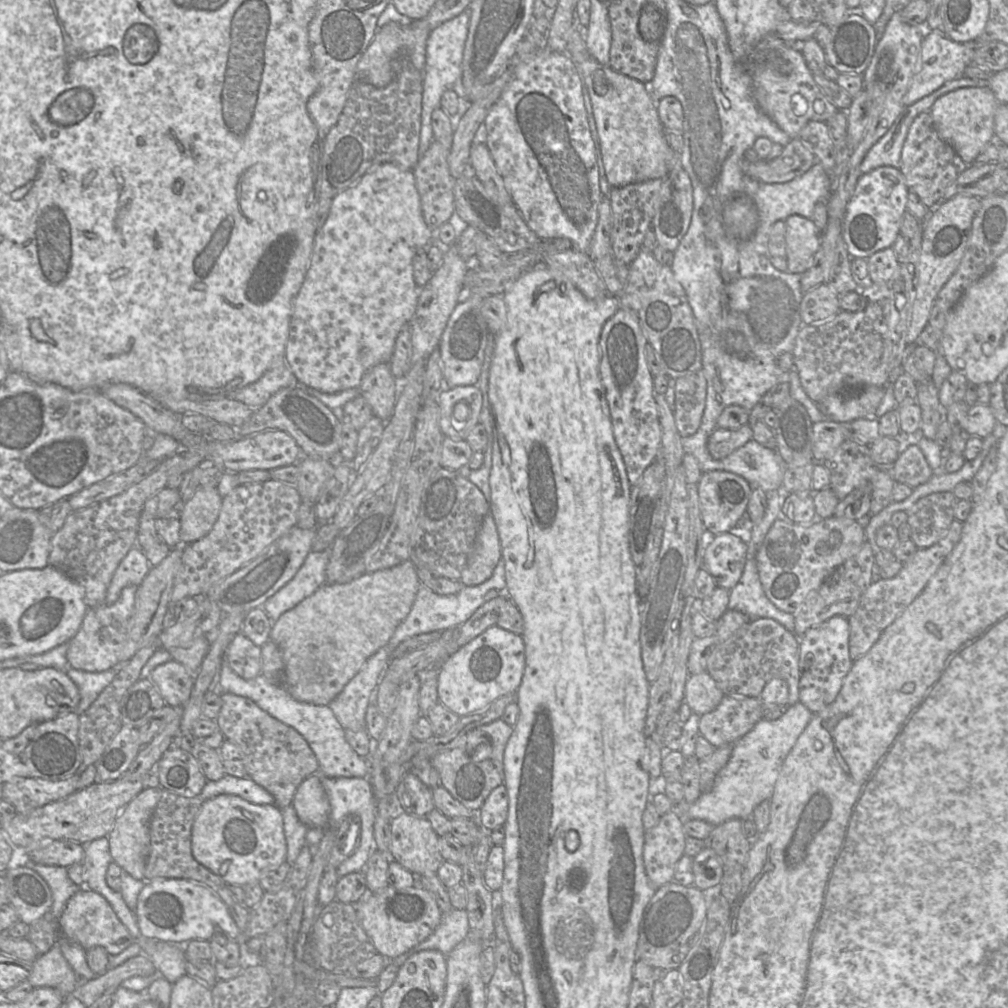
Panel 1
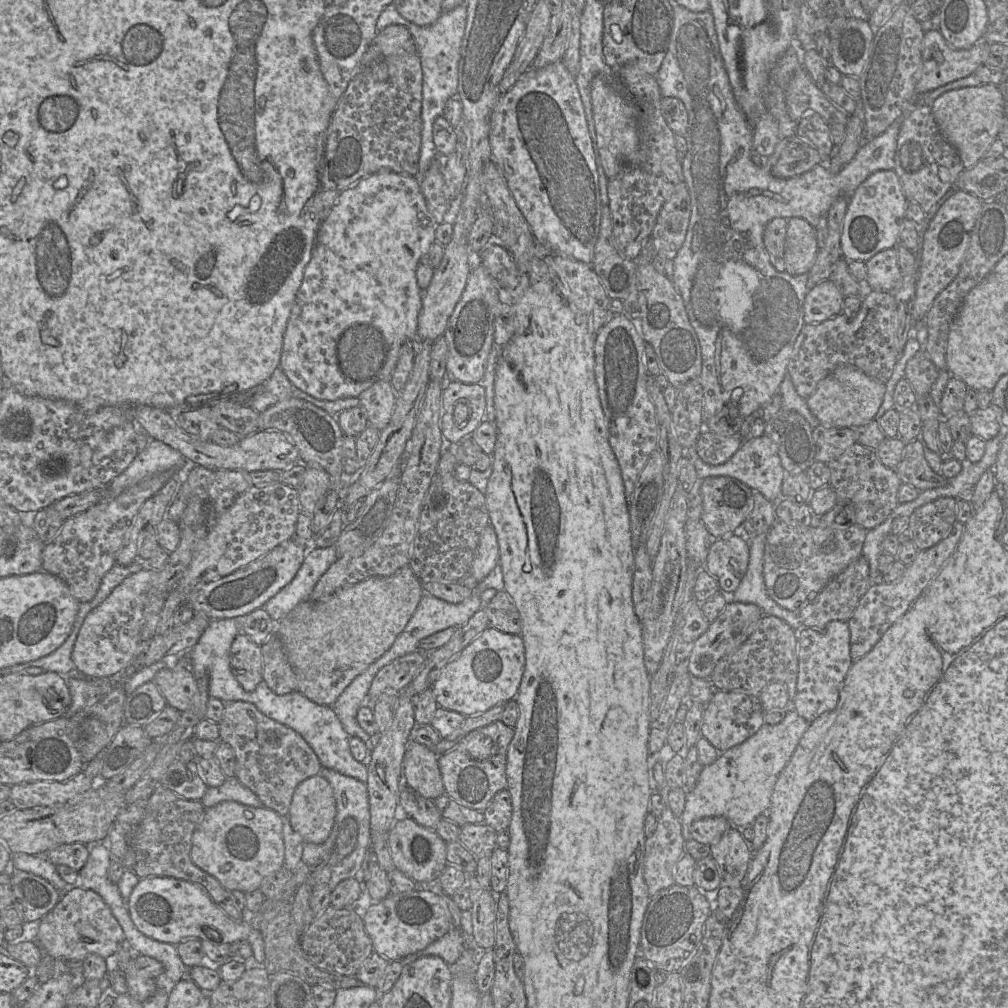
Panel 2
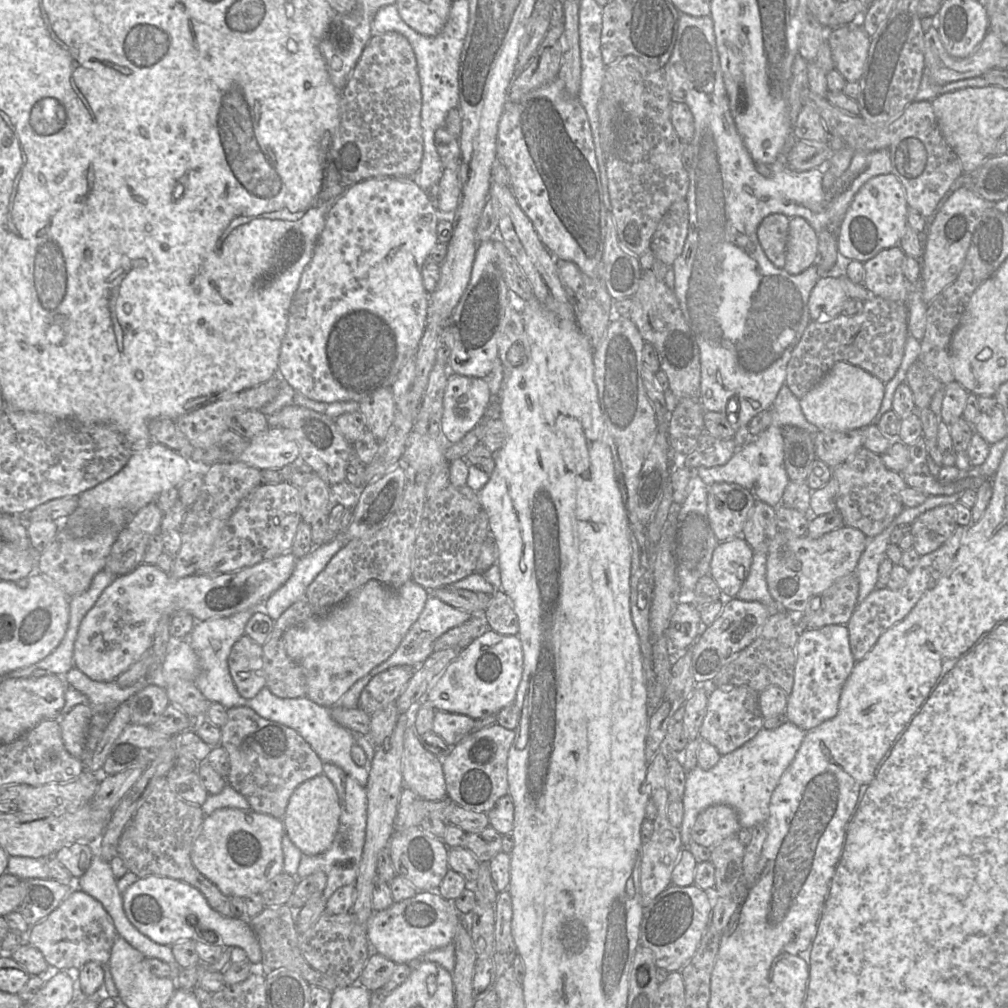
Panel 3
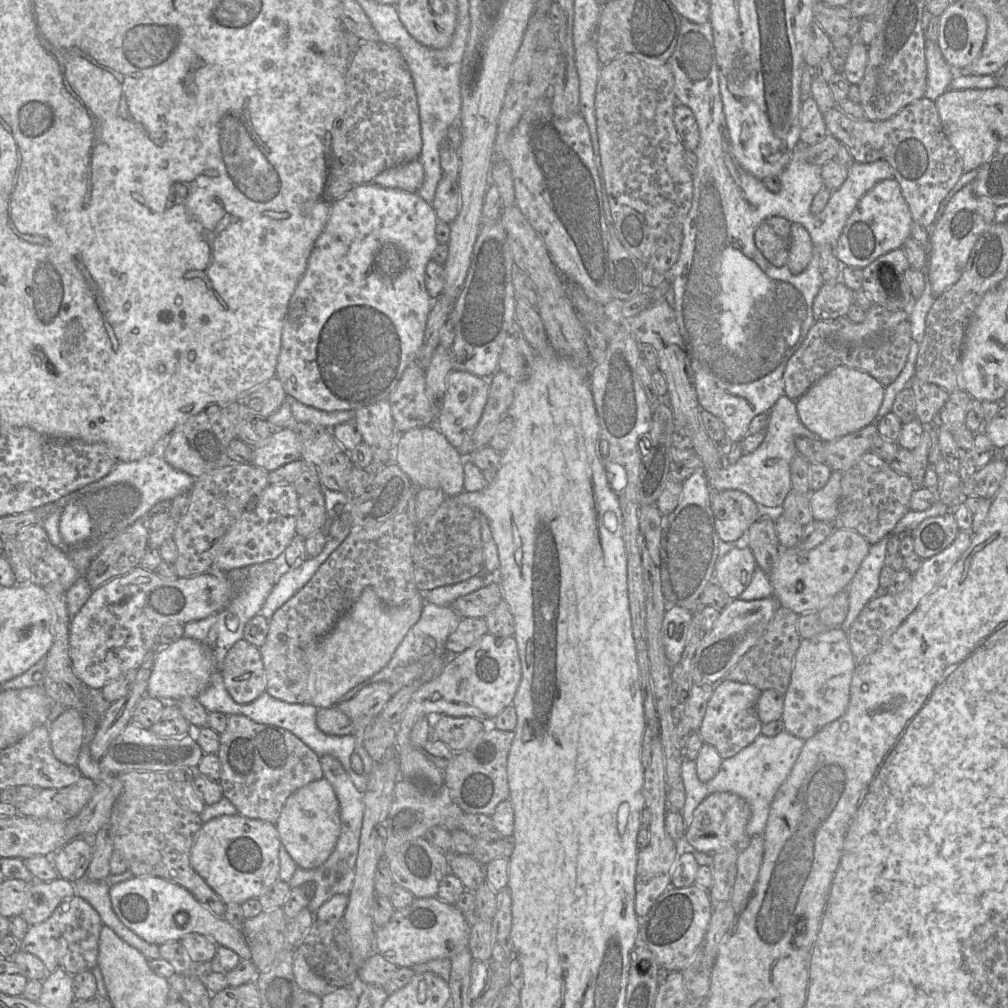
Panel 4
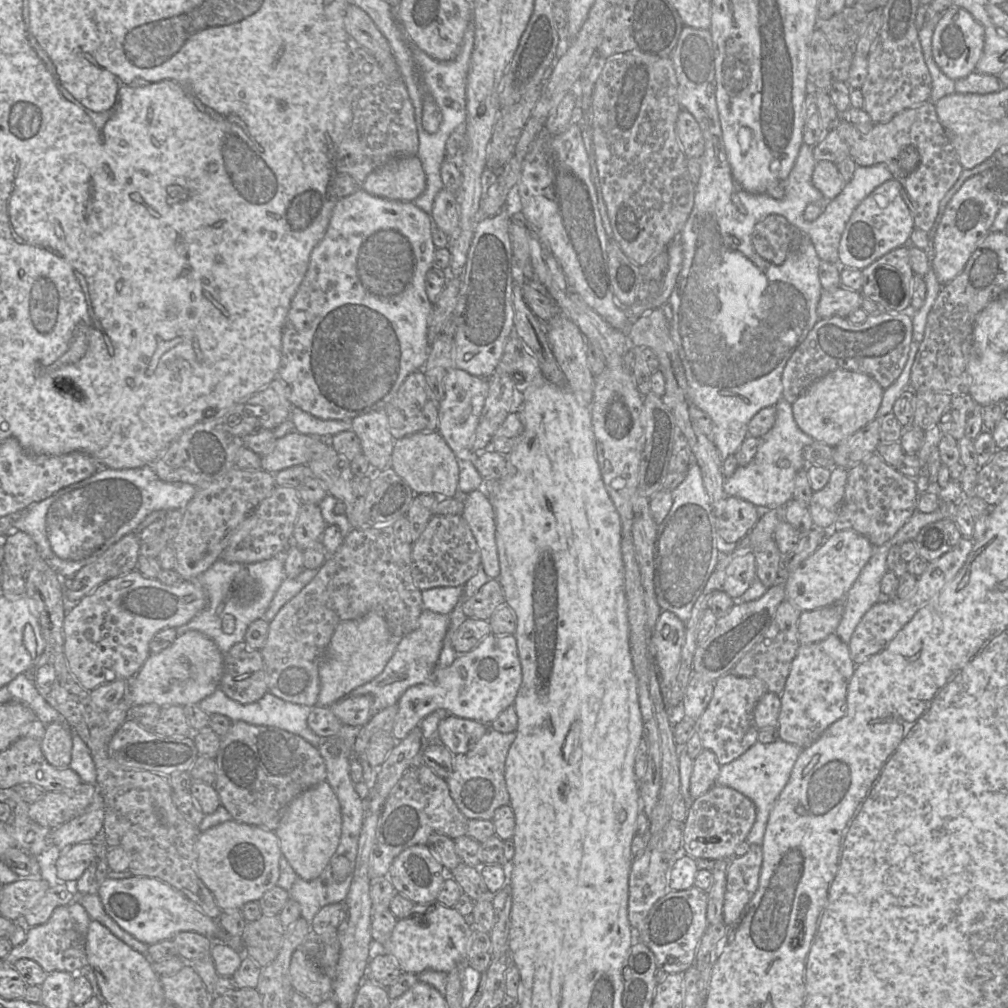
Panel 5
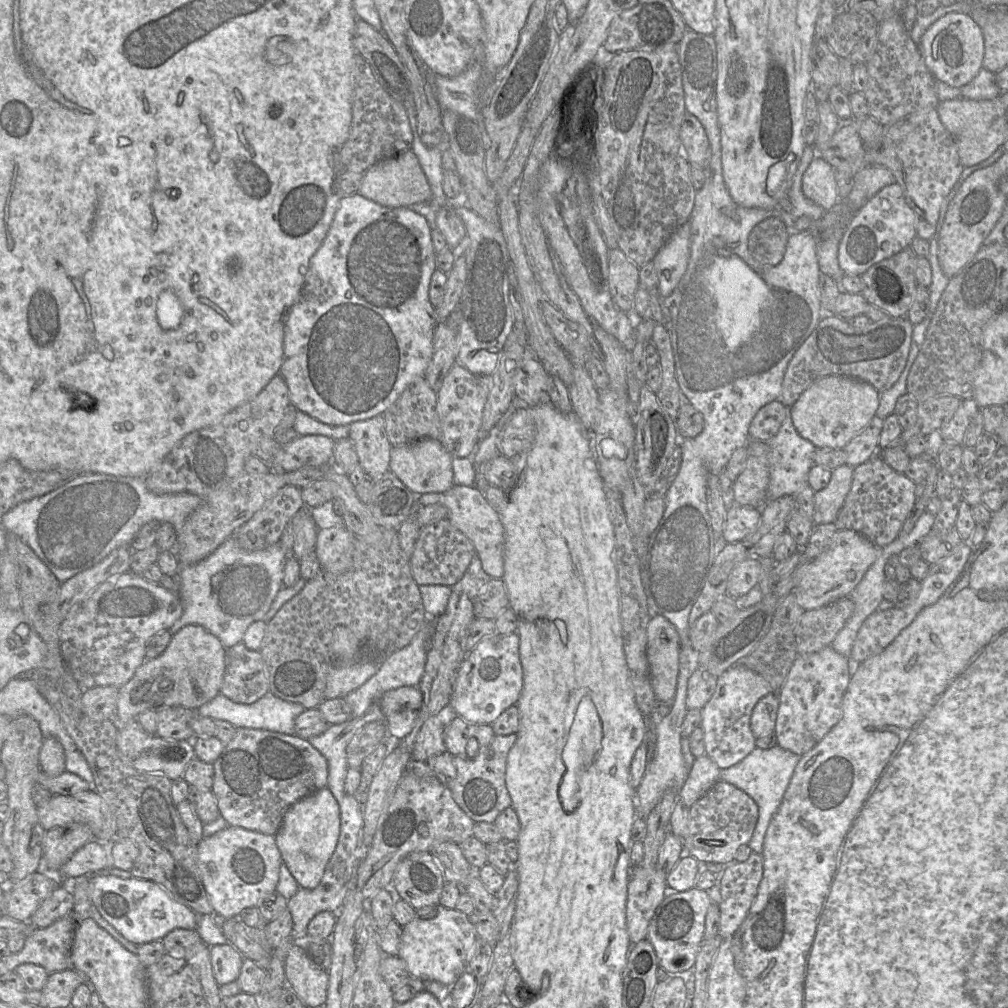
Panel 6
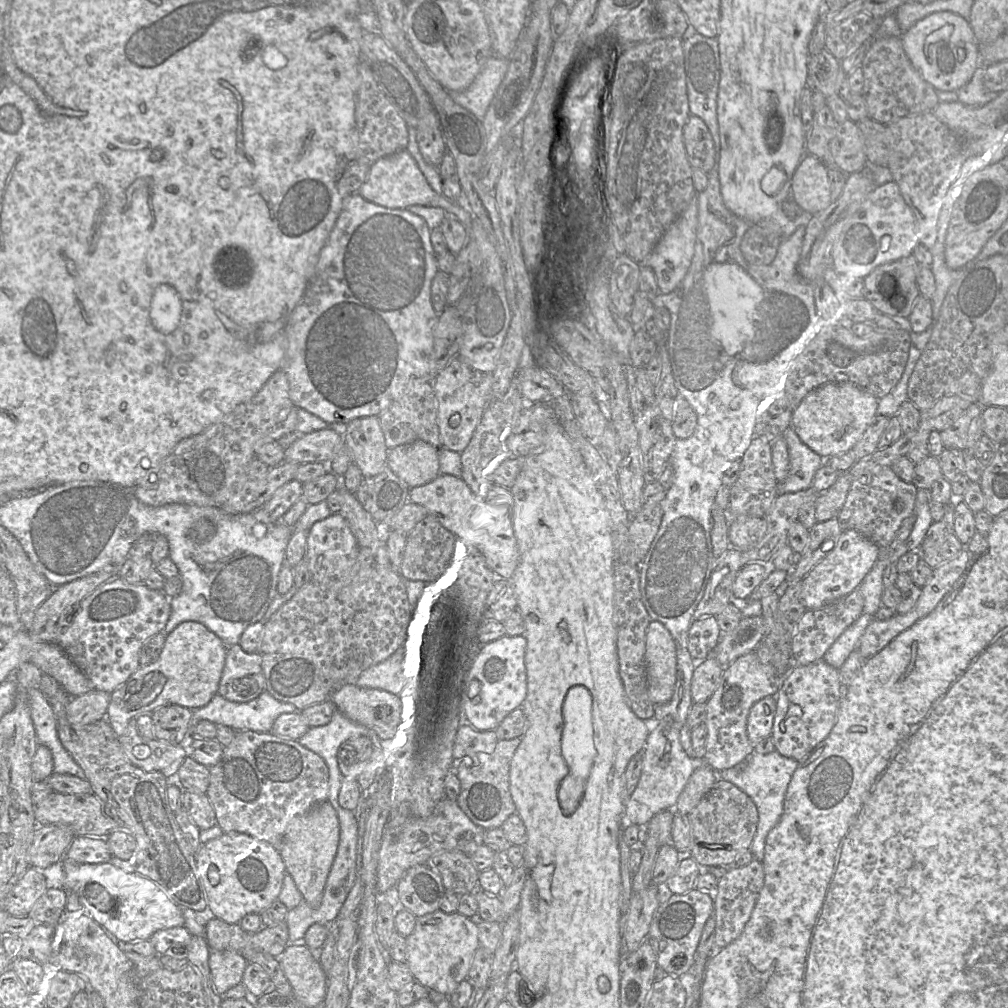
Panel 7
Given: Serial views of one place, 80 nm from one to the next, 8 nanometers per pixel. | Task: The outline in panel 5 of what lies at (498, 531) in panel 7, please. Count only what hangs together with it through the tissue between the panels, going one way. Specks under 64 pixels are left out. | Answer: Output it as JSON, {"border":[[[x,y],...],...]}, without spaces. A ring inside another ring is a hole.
{"border":[[[481,490],[463,496],[461,516],[469,525],[481,554],[481,566],[491,579],[498,579],[500,564],[496,543],[496,521],[493,507]]]}

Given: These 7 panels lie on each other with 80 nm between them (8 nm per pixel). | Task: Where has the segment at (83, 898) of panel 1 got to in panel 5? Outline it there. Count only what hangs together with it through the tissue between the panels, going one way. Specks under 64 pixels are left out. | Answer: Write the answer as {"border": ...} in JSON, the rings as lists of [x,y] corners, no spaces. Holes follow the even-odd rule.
{"border":[[[77,900],[58,906],[45,923],[28,927],[25,940],[14,946],[2,961],[13,966],[17,960],[28,958],[36,961],[46,973],[63,971],[75,975],[88,965],[86,943],[91,920]]]}

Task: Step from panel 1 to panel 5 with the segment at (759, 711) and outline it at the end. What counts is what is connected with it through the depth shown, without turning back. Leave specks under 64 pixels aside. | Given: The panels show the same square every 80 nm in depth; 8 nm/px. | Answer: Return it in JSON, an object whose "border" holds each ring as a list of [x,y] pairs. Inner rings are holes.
{"border":[[[727,673],[714,682],[713,696],[697,721],[697,731],[704,749],[711,750],[721,766],[739,758],[758,741],[759,729],[754,721],[754,709],[766,692],[766,683],[756,677]]]}

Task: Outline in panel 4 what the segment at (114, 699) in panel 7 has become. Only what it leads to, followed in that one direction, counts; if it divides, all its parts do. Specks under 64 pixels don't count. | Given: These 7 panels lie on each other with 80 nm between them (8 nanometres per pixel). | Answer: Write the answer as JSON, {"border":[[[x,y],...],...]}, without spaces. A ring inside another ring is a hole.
{"border":[[[182,637],[156,653],[146,695],[165,703],[177,702],[184,697],[198,697],[206,689],[216,670],[215,657],[209,646],[195,639]]]}

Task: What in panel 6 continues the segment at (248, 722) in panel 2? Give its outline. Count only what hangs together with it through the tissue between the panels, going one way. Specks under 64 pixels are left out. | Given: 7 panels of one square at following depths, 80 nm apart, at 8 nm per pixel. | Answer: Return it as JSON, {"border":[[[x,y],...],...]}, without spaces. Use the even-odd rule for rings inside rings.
{"border":[[[239,728],[213,763],[211,791],[228,826],[275,836],[284,813],[300,799],[327,787],[328,763],[307,739],[263,729]]]}

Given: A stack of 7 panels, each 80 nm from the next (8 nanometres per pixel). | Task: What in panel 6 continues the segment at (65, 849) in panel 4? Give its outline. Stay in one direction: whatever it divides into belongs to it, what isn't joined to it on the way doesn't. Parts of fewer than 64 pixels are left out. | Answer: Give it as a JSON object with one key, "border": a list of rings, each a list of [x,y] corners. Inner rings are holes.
{"border":[[[90,840],[62,865],[60,871],[64,878],[77,878],[106,871],[110,867],[110,854],[107,844],[99,840]]]}

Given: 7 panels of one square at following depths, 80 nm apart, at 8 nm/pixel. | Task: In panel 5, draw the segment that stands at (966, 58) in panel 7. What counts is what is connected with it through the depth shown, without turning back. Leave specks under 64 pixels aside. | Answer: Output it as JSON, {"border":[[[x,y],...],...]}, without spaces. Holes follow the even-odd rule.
{"border":[[[951,6],[937,23],[932,36],[932,55],[940,70],[952,80],[964,78],[975,71],[984,48],[984,28],[965,9]]]}

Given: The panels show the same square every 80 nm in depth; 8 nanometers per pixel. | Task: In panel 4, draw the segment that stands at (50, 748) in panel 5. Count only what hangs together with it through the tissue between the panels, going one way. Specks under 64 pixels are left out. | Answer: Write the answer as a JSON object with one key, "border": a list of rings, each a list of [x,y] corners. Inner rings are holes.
{"border":[[[74,708],[47,723],[54,756],[67,765],[75,765],[84,740],[84,717]]]}

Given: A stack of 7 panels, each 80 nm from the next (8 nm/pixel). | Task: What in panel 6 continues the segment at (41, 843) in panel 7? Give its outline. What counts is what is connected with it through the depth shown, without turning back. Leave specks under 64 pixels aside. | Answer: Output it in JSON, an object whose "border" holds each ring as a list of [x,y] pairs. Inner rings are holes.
{"border":[[[72,823],[54,827],[45,832],[41,858],[49,868],[60,869],[75,851],[92,838],[93,834],[85,824]]]}

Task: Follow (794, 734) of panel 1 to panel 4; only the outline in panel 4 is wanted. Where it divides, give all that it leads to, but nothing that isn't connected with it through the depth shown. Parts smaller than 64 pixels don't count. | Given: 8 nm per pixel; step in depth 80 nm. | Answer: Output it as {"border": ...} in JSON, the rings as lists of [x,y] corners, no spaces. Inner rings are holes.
{"border":[[[783,730],[774,737],[760,734],[754,742],[742,749],[735,756],[723,759],[716,776],[703,783],[696,773],[696,763],[687,758],[683,759],[681,778],[685,788],[685,804],[681,811],[685,830],[693,820],[697,806],[709,795],[716,792],[732,792],[747,801],[751,809],[751,817],[746,827],[749,837],[764,835],[770,807],[780,786],[787,779],[805,741]]]}

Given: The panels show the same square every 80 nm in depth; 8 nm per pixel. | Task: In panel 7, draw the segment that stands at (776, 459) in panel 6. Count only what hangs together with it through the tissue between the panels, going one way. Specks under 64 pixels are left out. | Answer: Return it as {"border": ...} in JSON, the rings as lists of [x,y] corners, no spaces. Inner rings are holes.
{"border":[[[790,426],[783,431],[782,436],[788,448],[789,471],[786,478],[777,484],[778,494],[810,488],[824,459],[810,449]]]}

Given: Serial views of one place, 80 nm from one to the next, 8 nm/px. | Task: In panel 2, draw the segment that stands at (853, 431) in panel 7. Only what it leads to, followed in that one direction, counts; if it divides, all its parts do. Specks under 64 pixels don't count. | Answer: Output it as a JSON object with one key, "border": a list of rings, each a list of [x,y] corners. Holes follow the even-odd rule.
{"border":[[[840,365],[822,379],[807,399],[810,411],[823,425],[833,427],[857,427],[870,422],[882,404],[885,384],[852,365]]]}

